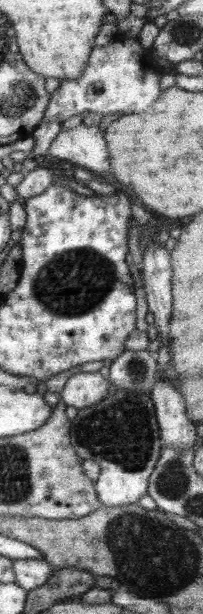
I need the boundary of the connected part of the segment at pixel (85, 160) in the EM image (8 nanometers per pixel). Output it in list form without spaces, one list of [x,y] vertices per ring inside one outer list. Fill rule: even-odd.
[[[81,123],[73,129],[61,130],[51,143],[48,154],[95,175],[112,177],[107,140],[98,124]]]

